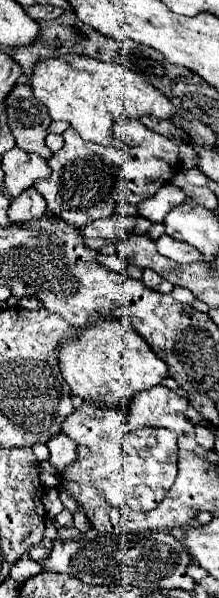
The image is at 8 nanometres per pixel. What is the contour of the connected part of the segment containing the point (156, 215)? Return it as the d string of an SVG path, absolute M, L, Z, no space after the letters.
M167 184L167 186L161 186L157 190L155 196L143 200L137 204L137 216L149 220L149 222L163 222L163 218L167 216L167 212L177 206L179 202L183 202L185 198L185 192L179 190L177 186L173 184Z

